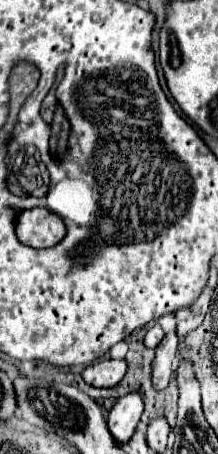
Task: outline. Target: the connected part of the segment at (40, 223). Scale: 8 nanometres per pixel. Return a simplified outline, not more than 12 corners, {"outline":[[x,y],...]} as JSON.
{"outline":[[46,208],[20,214],[18,240],[50,248],[64,238],[64,220]]}

